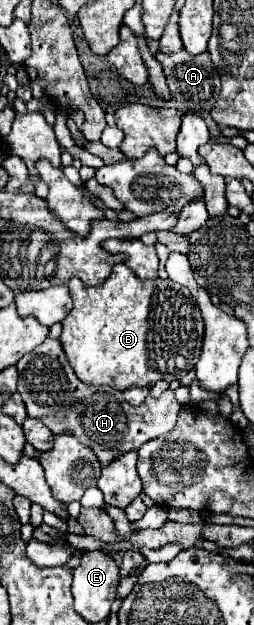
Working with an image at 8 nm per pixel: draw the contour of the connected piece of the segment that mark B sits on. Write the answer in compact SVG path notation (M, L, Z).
M113 265L103 285L85 287L79 277L69 283L73 309L63 319L61 345L83 383L111 385L125 391L131 385L153 387L159 379L181 379L201 353L203 317L187 287L171 279L141 281L127 265Z

